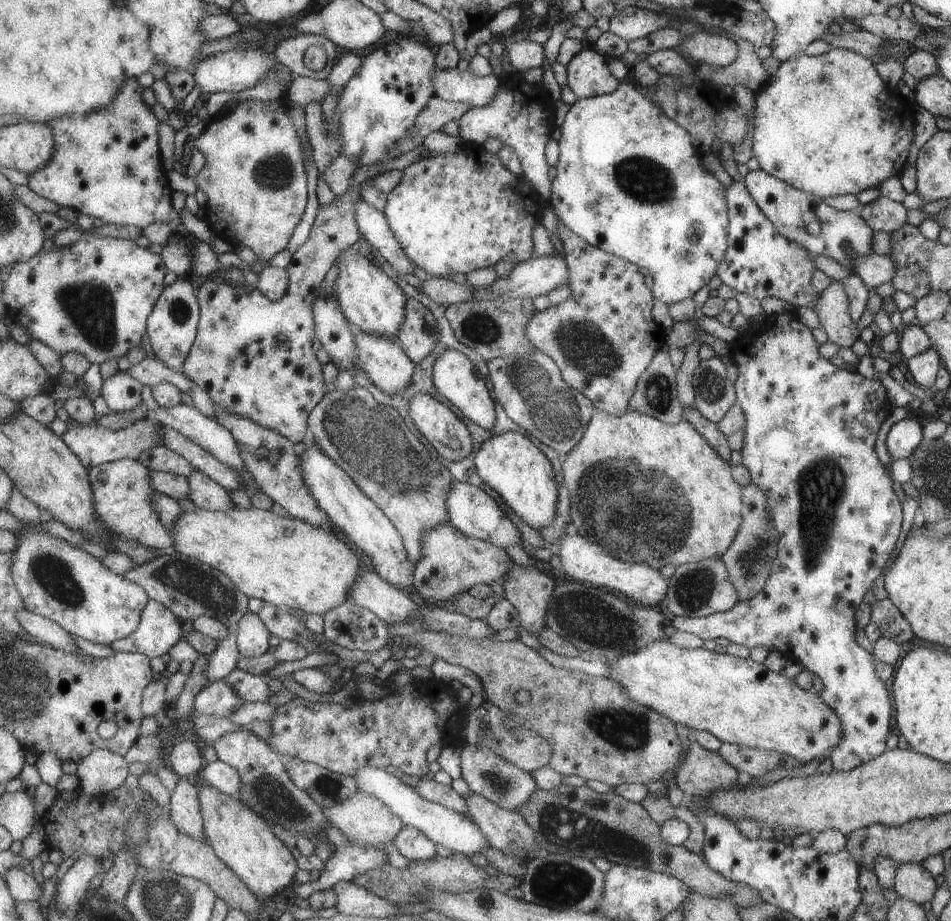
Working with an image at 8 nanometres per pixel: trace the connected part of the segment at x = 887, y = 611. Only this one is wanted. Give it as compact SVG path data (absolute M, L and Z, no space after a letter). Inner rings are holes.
M887 597L870 604L870 621L877 627L881 637L888 638L898 645L914 636L910 624Z

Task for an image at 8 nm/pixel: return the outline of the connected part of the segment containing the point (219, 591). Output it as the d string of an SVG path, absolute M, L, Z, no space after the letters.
M175 552L151 559L128 573L129 580L146 588L152 599L162 602L179 618L195 620L201 615L218 618L225 626L236 629L238 622L249 612L249 598L224 572L200 560Z

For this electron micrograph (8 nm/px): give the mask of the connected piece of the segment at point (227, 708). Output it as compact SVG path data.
M223 681L209 683L195 699L194 708L203 714L228 719L235 706L241 706L244 700L236 695L228 684Z

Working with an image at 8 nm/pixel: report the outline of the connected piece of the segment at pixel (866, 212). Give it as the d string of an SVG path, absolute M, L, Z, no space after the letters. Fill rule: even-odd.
M879 195L873 201L857 208L858 215L872 230L885 234L893 232L896 228L906 223L906 209L897 201Z

